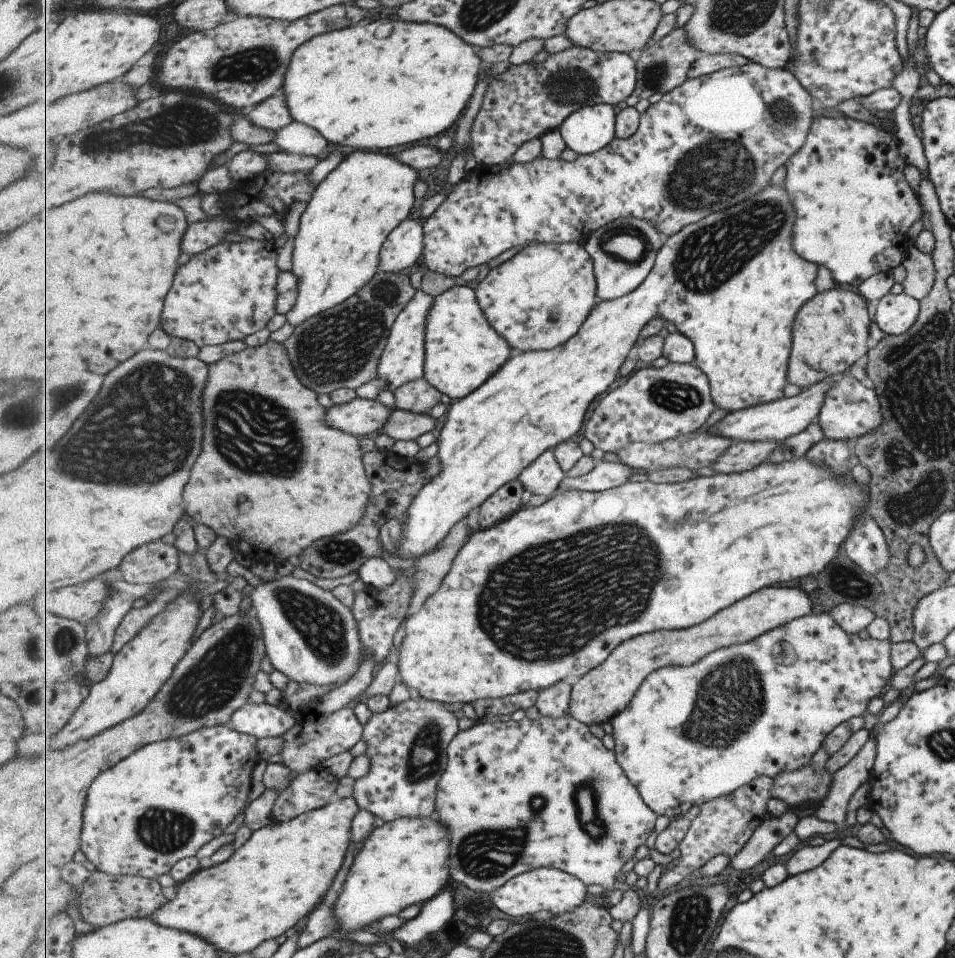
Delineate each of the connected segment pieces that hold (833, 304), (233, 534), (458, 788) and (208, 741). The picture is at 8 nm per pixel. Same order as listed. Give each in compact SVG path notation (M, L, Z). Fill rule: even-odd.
M836 286L831 290L815 293L807 304L799 310L795 319L794 348L791 353L788 382L799 388L809 387L823 378L838 373L847 373L848 368L868 351L865 340L868 337L869 318L865 302L859 294L847 292ZM845 302L847 302L847 320L845 320Z
M268 340L264 345L247 347L238 353L227 355L216 363L211 363L209 368L209 382L203 392L205 440L203 440L203 452L201 452L197 464L191 469L191 480L184 491L186 517L193 523L213 528L219 536L227 539L235 552L242 553L242 557L248 559L250 564L258 561L273 562L276 565L283 564L291 556L300 557L317 540L341 535L349 532L351 528L355 528L363 520L367 506L371 502L371 494L373 494L373 484L371 484L364 465L364 453L359 448L361 438L355 434L331 428L327 424L327 420L325 420L327 409L319 404L318 393L307 388L307 385L299 380L285 344Z
M569 713L558 719L541 716L537 720L529 720L529 718L524 717L519 722L511 720L492 720L489 723L478 722L471 730L460 730L459 734L451 741L448 749L447 770L439 781L436 812L451 832L450 872L452 883L462 882L475 892L494 893L498 888L507 884L511 878L515 878L519 874L541 867L555 867L577 876L587 886L589 884L599 884L609 894L609 892L615 890L613 886L618 881L621 871L634 863L637 848L647 842L651 832L655 832L655 822L657 822L658 816L658 813L643 800L642 793L627 776L622 765L619 764L616 752L607 750L601 739L593 736L593 732L589 730L587 724L579 722L577 718L573 718Z
M231 724L207 727L203 728L203 730L186 734L181 738L172 738L171 740L148 744L125 758L125 760L119 762L119 764L113 766L113 768L107 770L107 772L103 772L103 776L99 776L99 780L95 780L95 784L91 786L87 795L80 857L87 858L95 866L97 871L115 876L142 876L149 878L149 880L157 880L157 876L170 874L175 864L180 860L194 857L199 852L201 846L205 846L207 842L211 842L213 838L225 832L225 828L235 820L237 814L241 811L244 812L251 803L251 801L249 802L251 774L253 774L255 766L260 761L255 741L255 736L249 736L249 734L235 730Z

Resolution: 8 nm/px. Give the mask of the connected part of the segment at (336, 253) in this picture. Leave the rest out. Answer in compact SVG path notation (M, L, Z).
M355 150L320 182L300 218L299 230L294 238L292 271L299 280L299 296L295 308L286 314L289 324L296 328L321 315L321 312L343 304L373 280L373 276L380 271L381 252L386 240L411 216L417 202L413 194L413 188L419 182L417 178L419 174L415 168L397 162L391 154Z

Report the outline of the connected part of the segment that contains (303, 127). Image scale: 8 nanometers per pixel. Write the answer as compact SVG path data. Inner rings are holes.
M295 120L278 130L274 143L280 152L303 154L303 156L321 156L329 148L329 141L319 130Z

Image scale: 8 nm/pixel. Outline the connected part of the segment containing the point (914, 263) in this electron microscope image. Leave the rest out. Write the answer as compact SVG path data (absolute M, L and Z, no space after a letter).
M914 245L906 247L907 254L901 261L902 267L906 270L905 278L901 282L902 292L920 301L929 294L934 281L932 256L921 254Z

